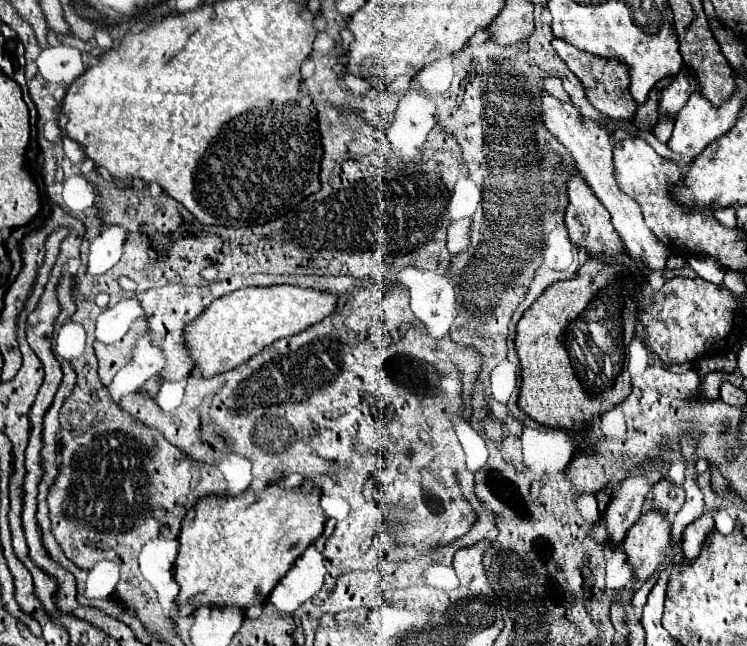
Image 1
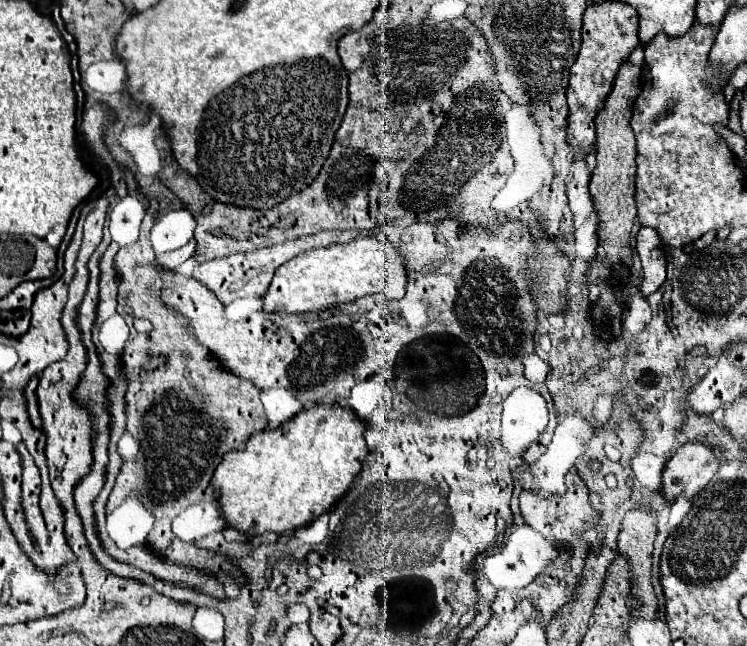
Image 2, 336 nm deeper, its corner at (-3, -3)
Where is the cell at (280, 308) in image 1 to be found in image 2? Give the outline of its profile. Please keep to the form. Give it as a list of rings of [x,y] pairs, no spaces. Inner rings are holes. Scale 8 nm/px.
[[[378,233],[358,237],[350,243],[308,249],[286,261],[276,271],[264,295],[264,309],[272,313],[306,313],[372,293],[384,293],[388,299],[390,295],[402,299],[406,293],[406,281],[406,261],[402,251],[384,233]]]

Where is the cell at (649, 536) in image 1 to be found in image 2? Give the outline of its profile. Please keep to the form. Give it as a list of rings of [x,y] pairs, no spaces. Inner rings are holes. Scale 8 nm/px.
[[[688,441],[674,451],[662,475],[662,491],[666,499],[692,499],[718,473],[720,457],[714,447],[702,441]]]

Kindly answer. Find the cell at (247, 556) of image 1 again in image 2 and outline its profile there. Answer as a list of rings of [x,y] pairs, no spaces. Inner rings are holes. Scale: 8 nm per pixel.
[[[316,403],[302,409],[296,417],[288,419],[276,429],[262,429],[250,435],[246,447],[226,453],[218,465],[218,471],[214,473],[214,487],[228,527],[246,535],[252,531],[252,537],[258,537],[264,531],[276,531],[282,535],[290,531],[290,527],[298,527],[298,523],[306,523],[306,519],[326,513],[350,489],[354,477],[362,469],[368,455],[364,431],[366,423],[352,407],[340,403]]]

